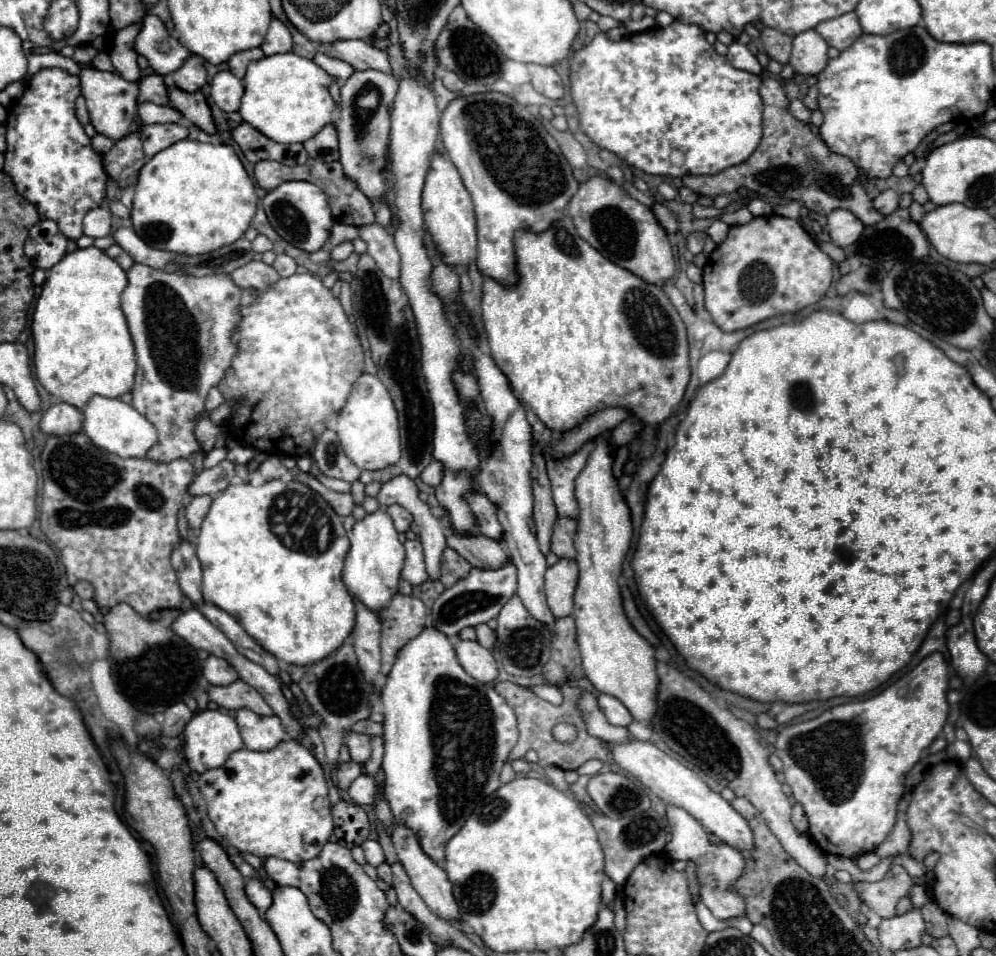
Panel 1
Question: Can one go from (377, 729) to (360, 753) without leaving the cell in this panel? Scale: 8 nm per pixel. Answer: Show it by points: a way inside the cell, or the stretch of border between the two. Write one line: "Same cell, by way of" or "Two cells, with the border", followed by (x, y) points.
Two cells, with the border (350, 731), (358, 732), (361, 734), (368, 734), (372, 737)

